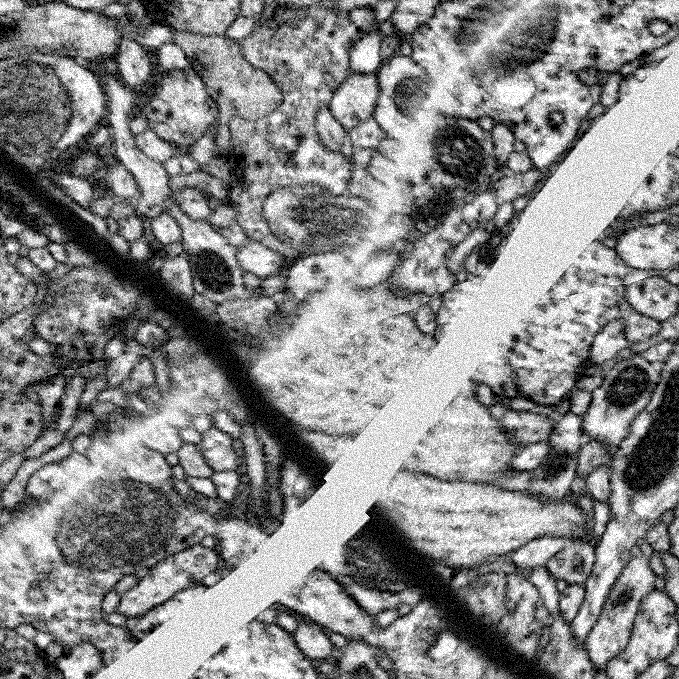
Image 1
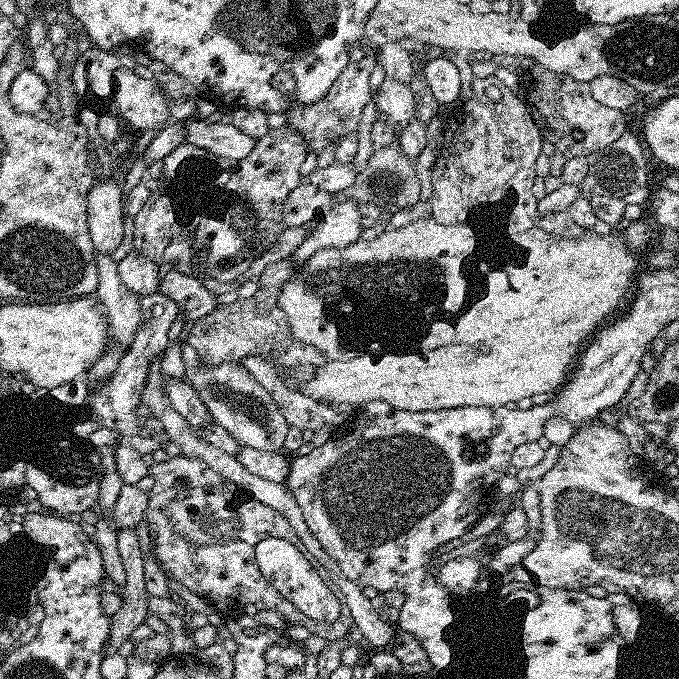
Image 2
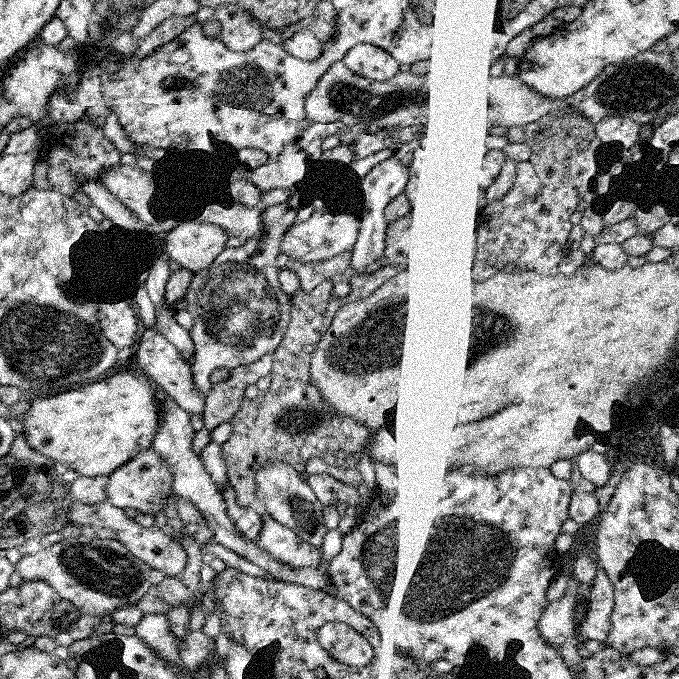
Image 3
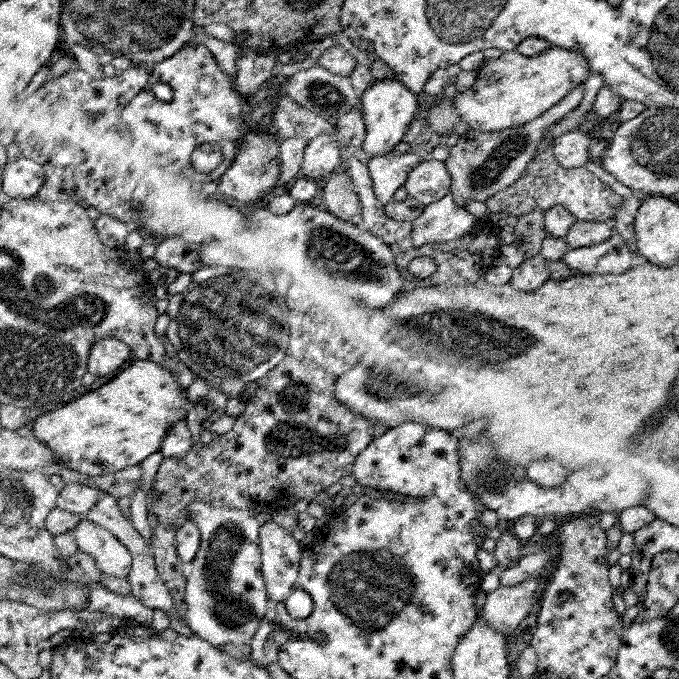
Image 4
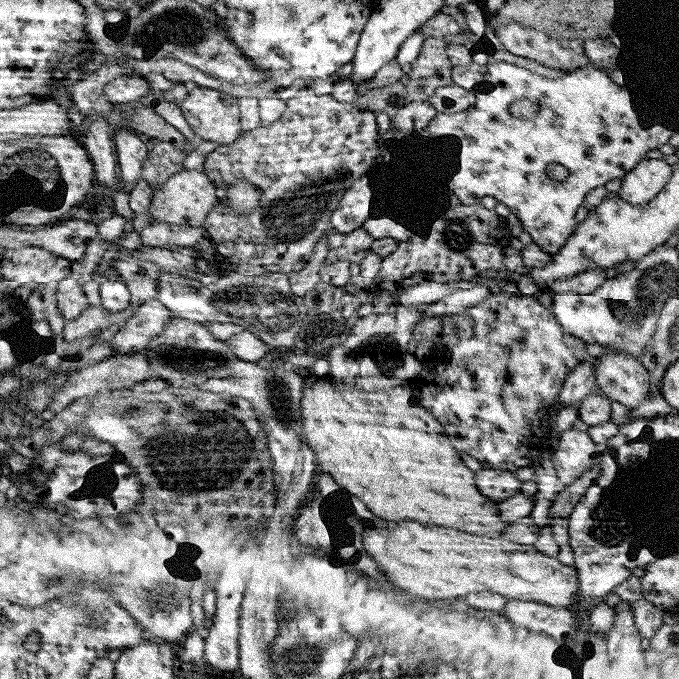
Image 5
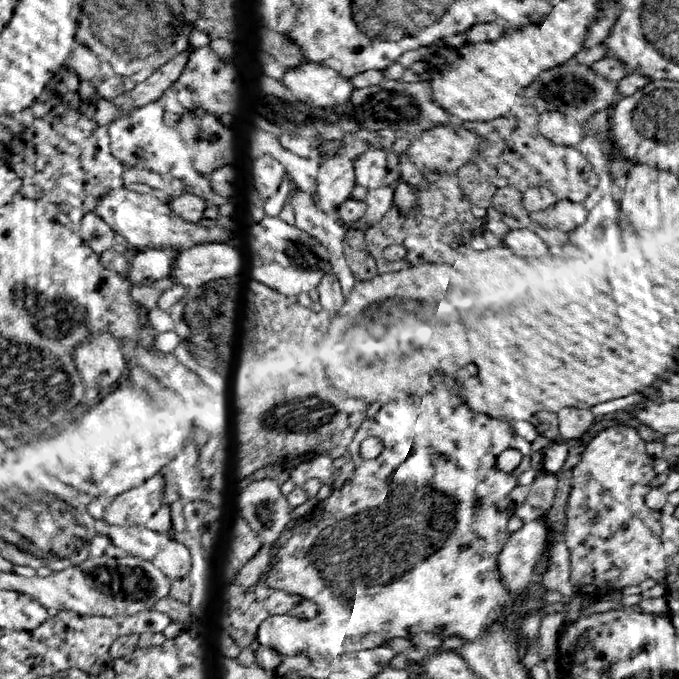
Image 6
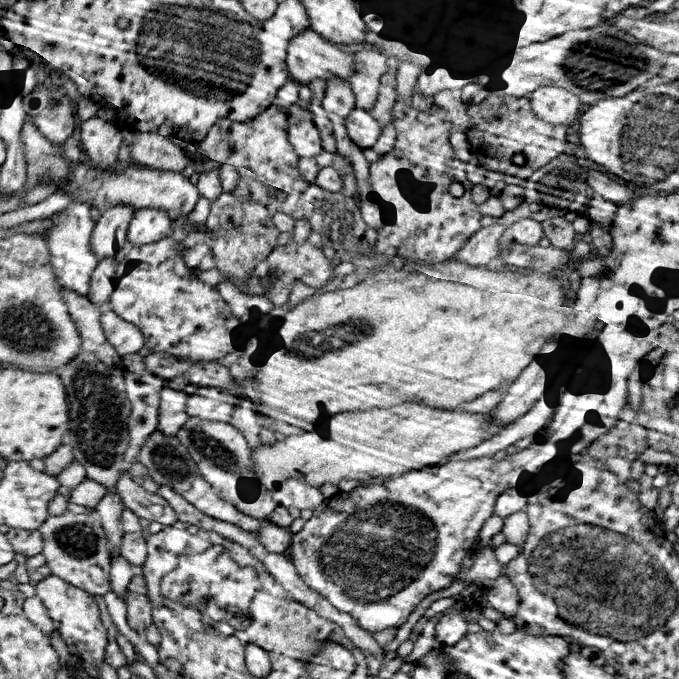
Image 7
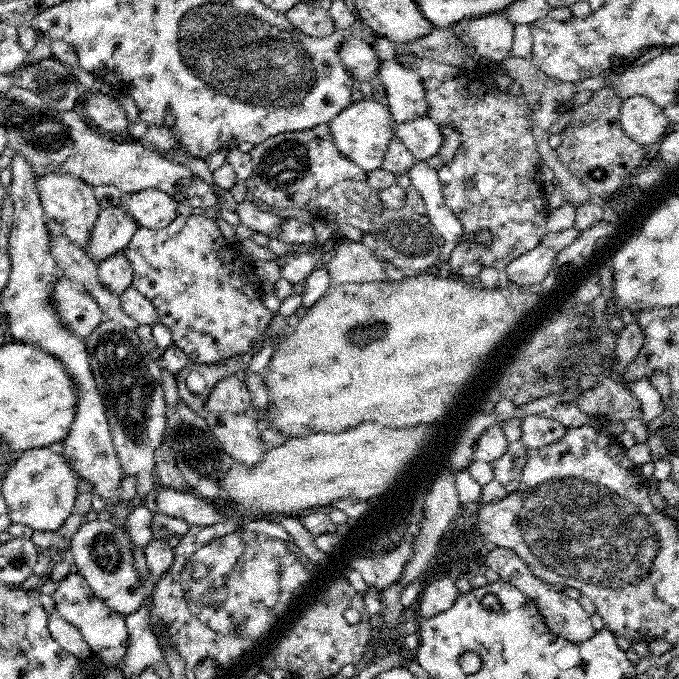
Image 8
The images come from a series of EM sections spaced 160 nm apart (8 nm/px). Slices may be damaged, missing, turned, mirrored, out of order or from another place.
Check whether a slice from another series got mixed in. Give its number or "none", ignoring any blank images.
none

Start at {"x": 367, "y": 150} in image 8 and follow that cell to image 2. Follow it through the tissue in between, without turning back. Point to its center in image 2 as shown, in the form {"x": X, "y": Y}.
{"x": 395, "y": 98}

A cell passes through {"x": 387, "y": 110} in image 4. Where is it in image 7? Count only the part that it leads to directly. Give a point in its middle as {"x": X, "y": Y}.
{"x": 333, "y": 13}

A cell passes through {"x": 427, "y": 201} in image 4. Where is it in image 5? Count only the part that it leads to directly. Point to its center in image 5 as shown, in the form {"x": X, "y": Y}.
{"x": 356, "y": 203}

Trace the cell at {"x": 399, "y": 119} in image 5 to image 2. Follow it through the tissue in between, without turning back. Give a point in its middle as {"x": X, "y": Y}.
{"x": 652, "y": 53}

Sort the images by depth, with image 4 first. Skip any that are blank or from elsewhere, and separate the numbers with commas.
4, 6, 3, 2, 7, 8, 1, 5

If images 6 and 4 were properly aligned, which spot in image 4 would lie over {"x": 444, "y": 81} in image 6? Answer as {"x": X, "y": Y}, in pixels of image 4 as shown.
{"x": 492, "y": 90}

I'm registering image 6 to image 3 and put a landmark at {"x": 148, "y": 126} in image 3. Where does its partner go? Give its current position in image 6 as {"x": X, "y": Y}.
{"x": 130, "y": 141}

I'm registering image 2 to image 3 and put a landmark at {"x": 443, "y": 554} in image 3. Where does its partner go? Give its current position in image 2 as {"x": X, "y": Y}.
{"x": 381, "y": 476}

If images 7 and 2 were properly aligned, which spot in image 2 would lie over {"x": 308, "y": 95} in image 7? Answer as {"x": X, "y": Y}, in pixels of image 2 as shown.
{"x": 388, "y": 47}

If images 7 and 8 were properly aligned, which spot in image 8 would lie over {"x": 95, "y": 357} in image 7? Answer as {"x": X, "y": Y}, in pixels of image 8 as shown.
{"x": 121, "y": 336}

